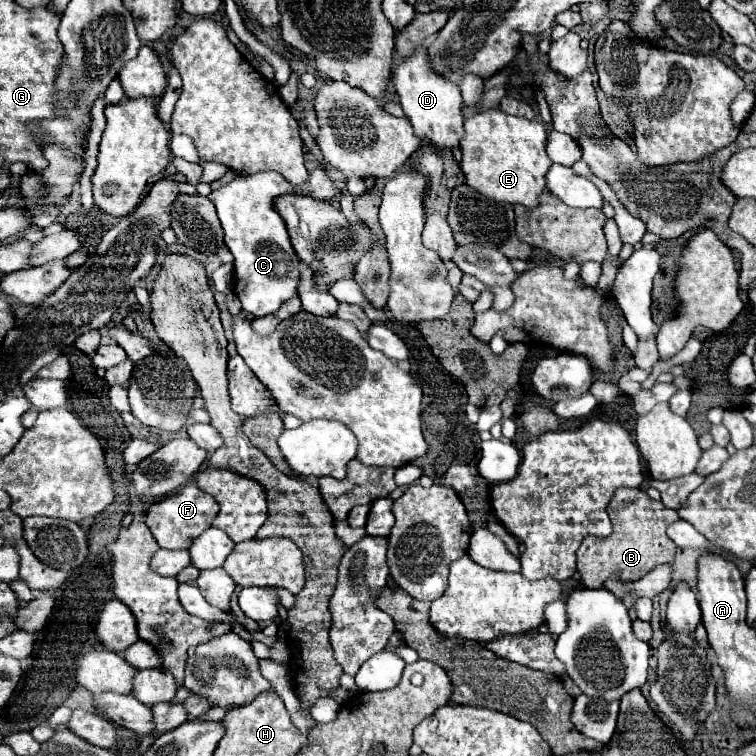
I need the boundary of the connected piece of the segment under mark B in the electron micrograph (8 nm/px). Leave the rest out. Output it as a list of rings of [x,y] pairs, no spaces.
[[[618,488],[608,504],[608,516],[614,532],[608,538],[588,536],[578,548],[578,572],[582,574],[584,586],[602,588],[612,574],[622,580],[640,580],[656,568],[656,564],[668,564],[674,560],[676,544],[668,538],[666,528],[678,520],[676,510],[652,500],[640,488]]]

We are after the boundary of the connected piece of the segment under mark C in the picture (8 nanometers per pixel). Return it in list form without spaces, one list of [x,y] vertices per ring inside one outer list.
[[[258,172],[250,176],[236,176],[230,184],[214,190],[208,198],[218,210],[222,228],[224,228],[224,240],[228,250],[234,254],[234,268],[236,268],[236,294],[242,302],[242,310],[250,312],[252,316],[266,316],[276,312],[282,304],[286,304],[298,290],[300,284],[300,258],[296,256],[290,236],[286,230],[286,224],[282,216],[274,208],[274,200],[284,194],[294,194],[296,188],[290,186],[278,172]]]

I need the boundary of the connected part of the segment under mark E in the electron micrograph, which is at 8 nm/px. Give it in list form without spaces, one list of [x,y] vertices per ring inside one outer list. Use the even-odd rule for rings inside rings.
[[[490,108],[490,110],[482,110],[480,114],[468,116],[464,120],[464,130],[466,130],[466,134],[460,142],[460,148],[462,148],[462,164],[460,166],[466,176],[466,184],[496,202],[522,204],[526,208],[536,206],[540,192],[544,192],[544,188],[546,188],[548,168],[552,166],[552,160],[546,154],[548,132],[546,132],[544,124],[540,120],[526,120],[526,118],[510,116],[498,108]]]

